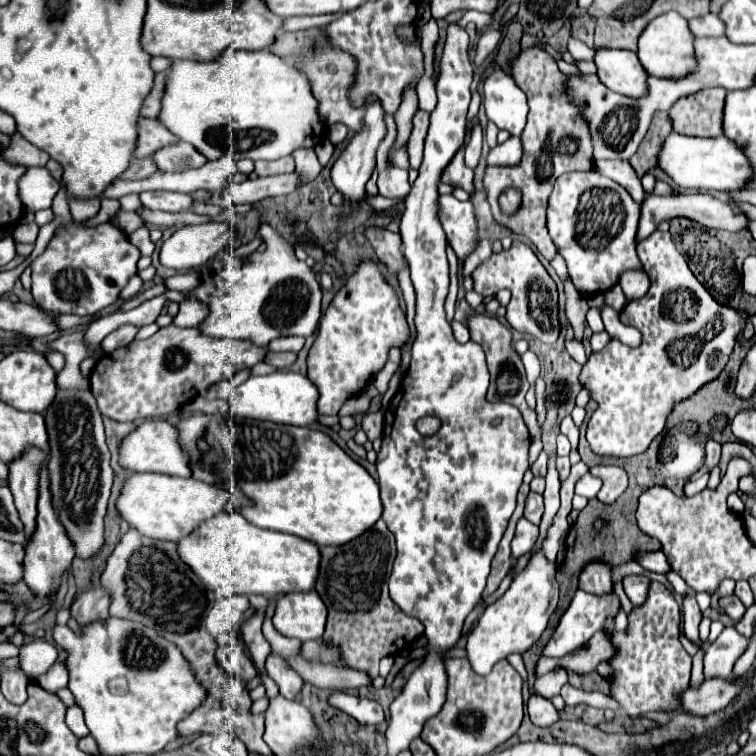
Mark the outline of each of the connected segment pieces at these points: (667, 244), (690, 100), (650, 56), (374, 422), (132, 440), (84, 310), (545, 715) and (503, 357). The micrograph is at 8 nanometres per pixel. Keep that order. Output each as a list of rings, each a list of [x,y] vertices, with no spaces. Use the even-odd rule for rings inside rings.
[[[653,232],[639,242],[637,254],[651,278],[651,288],[645,298],[631,300],[621,310],[621,320],[641,330],[643,342],[639,348],[629,348],[619,340],[611,340],[603,350],[589,356],[581,372],[581,384],[591,390],[591,398],[599,404],[587,424],[587,442],[597,456],[627,458],[645,452],[663,434],[673,408],[721,376],[731,358],[737,334],[751,318],[747,310],[709,304],[709,290],[693,276],[669,232]],[[663,298],[667,298],[665,312],[669,316],[675,320],[691,318],[691,322],[671,322],[663,314]]]
[[[707,88],[677,100],[669,110],[673,130],[685,136],[723,136],[725,96],[727,92],[723,88]]]
[[[667,12],[657,16],[647,24],[639,38],[637,56],[643,68],[655,78],[685,78],[687,74],[695,72],[695,36],[687,26],[687,20],[679,12]]]
[[[377,410],[377,412],[367,412],[367,414],[363,414],[361,428],[367,432],[367,438],[369,438],[369,440],[379,438],[381,432],[383,432],[383,412]]]
[[[149,420],[143,422],[135,432],[131,432],[123,442],[121,442],[121,452],[119,452],[119,464],[123,468],[135,470],[135,472],[159,472],[159,474],[169,474],[169,476],[183,476],[191,478],[191,468],[187,464],[187,452],[183,446],[179,446],[179,430],[175,424],[167,420]]]
[[[109,222],[99,224],[95,228],[81,228],[75,224],[69,224],[69,228],[55,238],[51,238],[47,250],[33,260],[31,270],[33,270],[33,284],[31,284],[31,294],[35,300],[35,306],[39,306],[43,312],[49,314],[77,314],[77,316],[91,316],[101,312],[103,308],[111,306],[117,298],[123,286],[129,282],[131,276],[137,274],[137,260],[139,260],[139,250],[129,242],[129,238],[111,226]]]
[[[531,694],[529,704],[527,704],[527,712],[531,716],[531,722],[541,728],[547,728],[547,726],[553,726],[555,722],[559,722],[559,712],[551,704],[551,700],[547,700],[539,694]]]
[[[483,312],[469,314],[467,316],[467,328],[469,328],[471,340],[477,342],[483,348],[485,358],[487,358],[487,366],[489,366],[489,372],[491,372],[491,386],[489,386],[489,392],[487,392],[487,400],[489,402],[509,402],[509,404],[517,406],[521,410],[527,426],[529,426],[531,440],[541,440],[541,426],[537,422],[537,410],[529,408],[527,400],[525,400],[525,394],[529,390],[529,382],[527,382],[527,376],[525,376],[521,356],[513,348],[511,328],[505,322],[501,322],[497,316],[489,316],[489,314],[483,314]]]

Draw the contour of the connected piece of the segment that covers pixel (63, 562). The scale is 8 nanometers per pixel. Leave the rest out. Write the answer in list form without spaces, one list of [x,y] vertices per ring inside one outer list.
[[[43,462],[43,470],[39,472],[39,502],[37,502],[37,530],[35,530],[35,542],[29,542],[25,546],[25,582],[27,586],[47,598],[55,588],[59,588],[61,574],[71,566],[71,560],[75,556],[75,550],[71,546],[71,538],[67,538],[67,532],[63,526],[59,526],[59,518],[55,514],[55,506],[51,506],[51,492],[49,492],[49,480],[47,480],[47,462]]]

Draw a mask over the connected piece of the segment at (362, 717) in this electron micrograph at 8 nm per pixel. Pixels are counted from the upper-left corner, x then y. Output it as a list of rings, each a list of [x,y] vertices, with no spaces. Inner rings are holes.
[[[333,692],[327,700],[329,700],[331,706],[349,714],[359,724],[379,724],[379,722],[383,722],[383,710],[375,700],[359,698],[359,696],[347,694],[347,692]]]

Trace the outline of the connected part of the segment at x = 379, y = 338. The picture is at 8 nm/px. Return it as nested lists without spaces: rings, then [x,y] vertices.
[[[363,262],[357,272],[331,300],[319,328],[319,336],[309,350],[307,368],[309,380],[319,390],[319,414],[333,414],[341,410],[349,394],[361,392],[375,372],[387,362],[391,346],[403,346],[409,326],[405,310],[399,304],[395,290],[383,280],[377,264]]]

